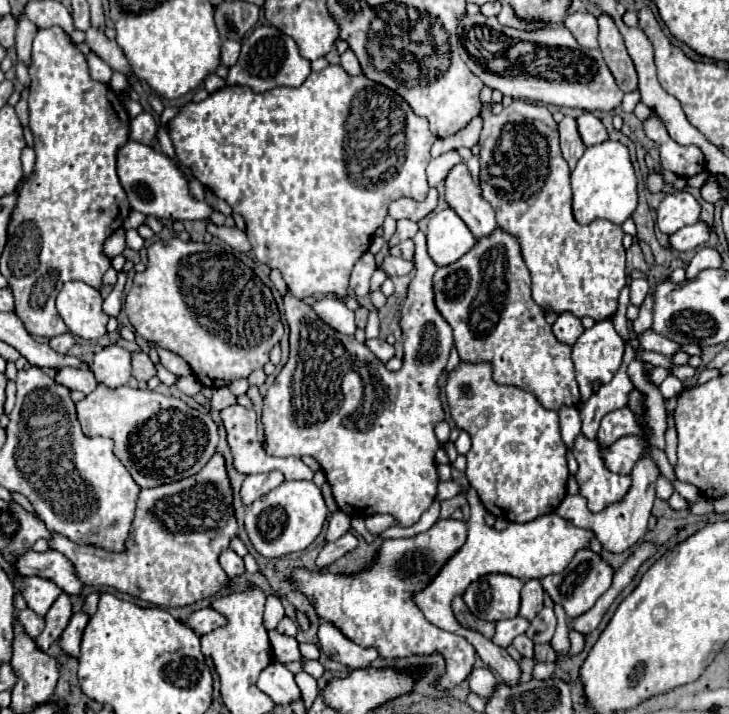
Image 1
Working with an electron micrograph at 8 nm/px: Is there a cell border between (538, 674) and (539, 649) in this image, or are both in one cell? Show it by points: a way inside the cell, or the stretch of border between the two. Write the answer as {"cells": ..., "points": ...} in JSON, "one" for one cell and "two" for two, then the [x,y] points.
{"cells":"two","points":[[538,663],[557,663]]}

